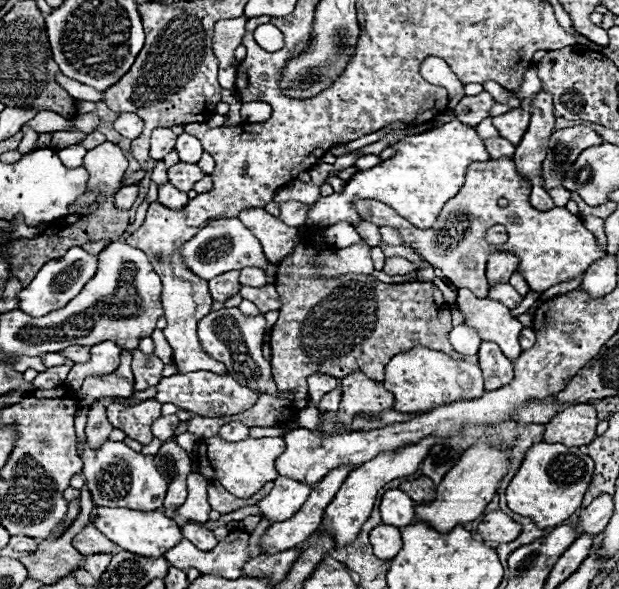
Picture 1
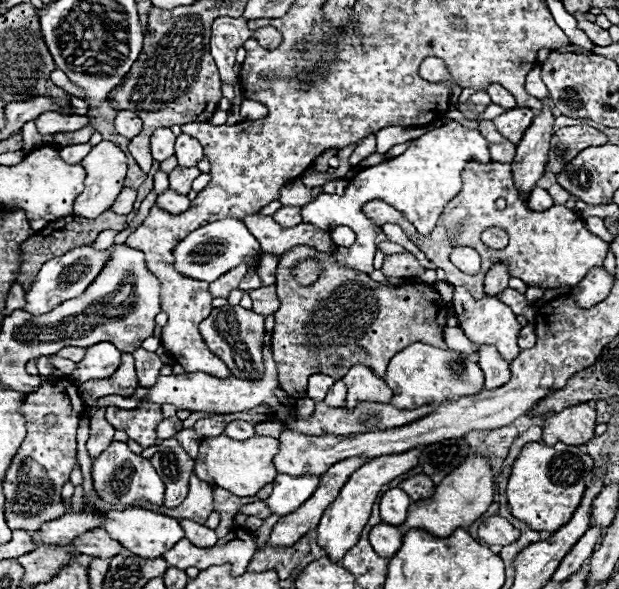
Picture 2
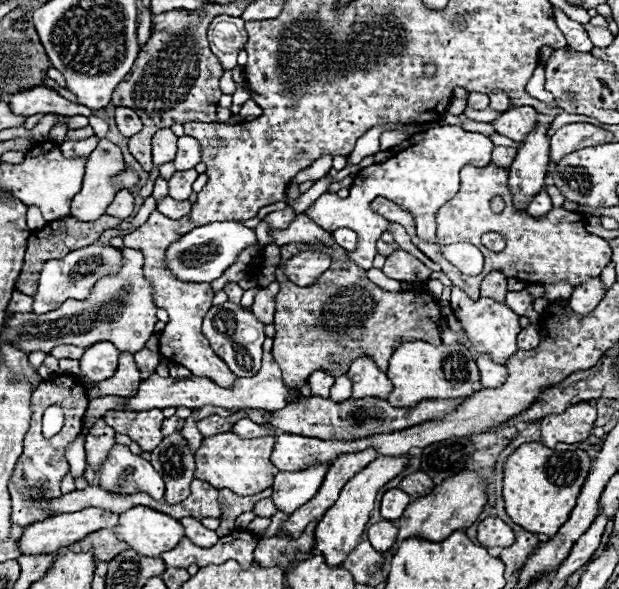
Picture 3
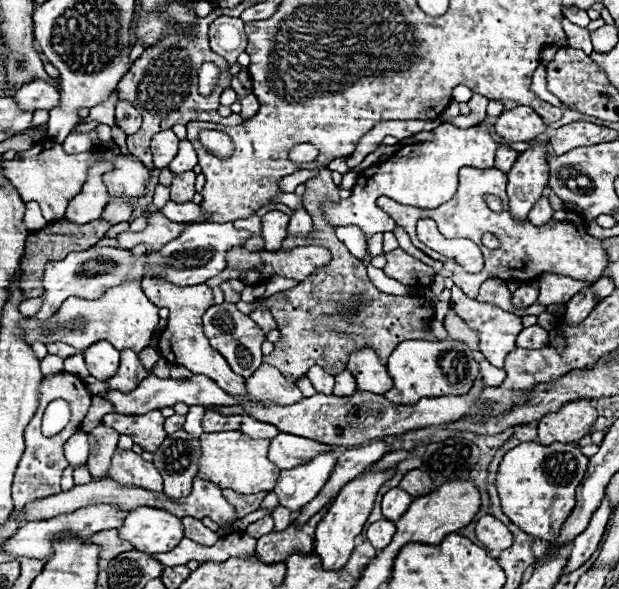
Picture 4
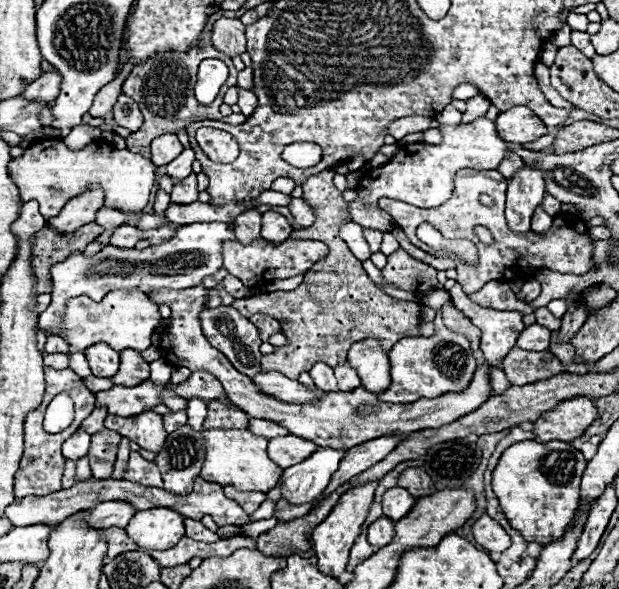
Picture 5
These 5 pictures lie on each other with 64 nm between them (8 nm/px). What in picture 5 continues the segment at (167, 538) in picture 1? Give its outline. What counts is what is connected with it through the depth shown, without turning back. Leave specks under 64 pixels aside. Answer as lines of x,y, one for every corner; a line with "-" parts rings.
148,508
138,510
124,530
146,552
168,550
184,536
184,518
170,508

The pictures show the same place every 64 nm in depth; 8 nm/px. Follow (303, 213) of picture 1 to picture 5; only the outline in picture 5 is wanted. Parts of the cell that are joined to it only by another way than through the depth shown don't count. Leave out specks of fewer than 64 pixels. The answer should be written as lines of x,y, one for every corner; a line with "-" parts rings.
268,210
262,214
262,238
266,242
280,244
290,236
290,232
292,232
292,226
282,214
274,210

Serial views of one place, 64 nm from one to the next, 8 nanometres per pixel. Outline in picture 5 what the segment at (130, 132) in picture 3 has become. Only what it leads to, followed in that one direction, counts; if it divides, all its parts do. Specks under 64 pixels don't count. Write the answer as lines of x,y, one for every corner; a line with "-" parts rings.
120,94
116,104
114,104
114,122
118,126
128,128
130,132
134,132
134,130
138,130
142,126
144,118
142,118
142,114
138,110
138,104
132,98

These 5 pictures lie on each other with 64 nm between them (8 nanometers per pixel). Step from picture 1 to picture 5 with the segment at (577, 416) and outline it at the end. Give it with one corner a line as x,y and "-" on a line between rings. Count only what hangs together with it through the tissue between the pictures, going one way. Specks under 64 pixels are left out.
586,396
560,402
554,410
542,414
534,422
534,432
542,444
552,440
572,442
580,438
586,428
598,418
598,410

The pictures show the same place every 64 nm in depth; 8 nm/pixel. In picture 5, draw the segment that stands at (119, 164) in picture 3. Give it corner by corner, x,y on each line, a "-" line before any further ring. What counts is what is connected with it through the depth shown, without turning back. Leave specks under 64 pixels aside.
90,186
84,194
78,198
72,198
66,202
60,216
50,218
48,224
56,226
58,232
74,232
78,226
84,226
88,222
96,220
96,212
104,206
104,190
100,186

